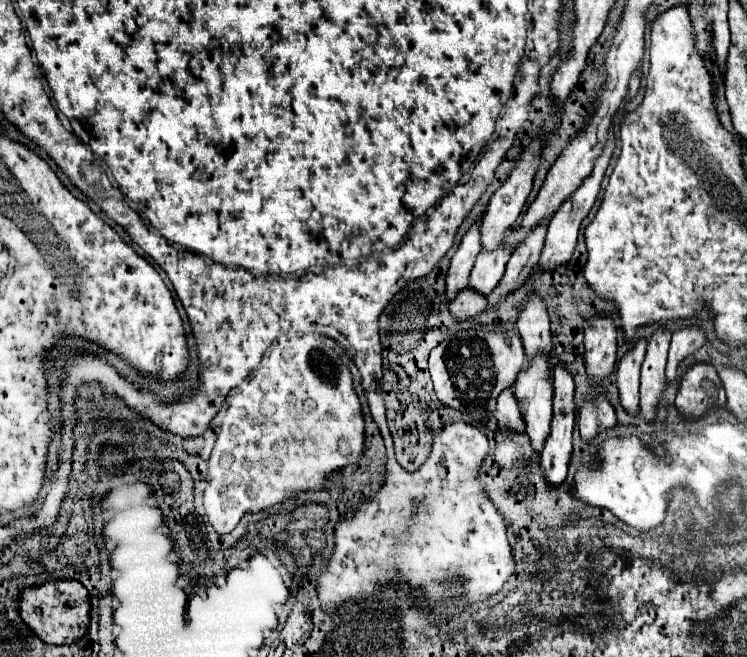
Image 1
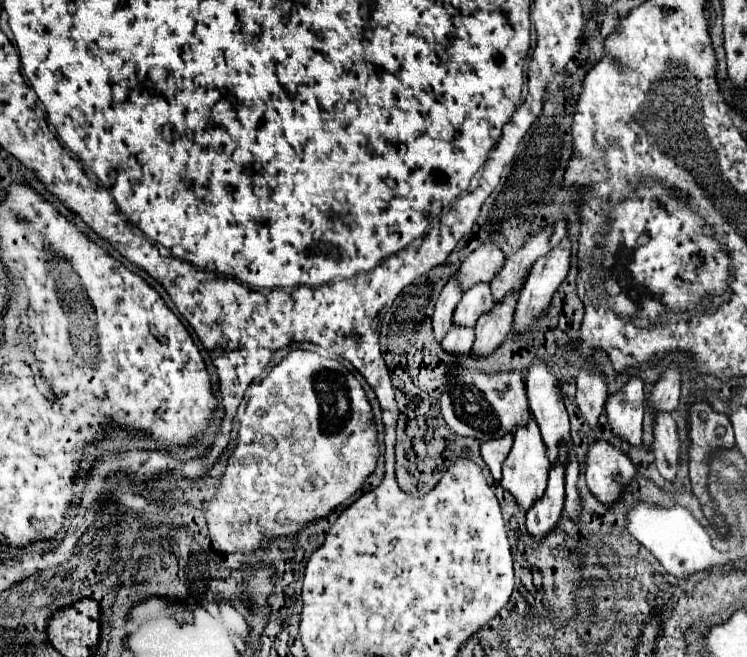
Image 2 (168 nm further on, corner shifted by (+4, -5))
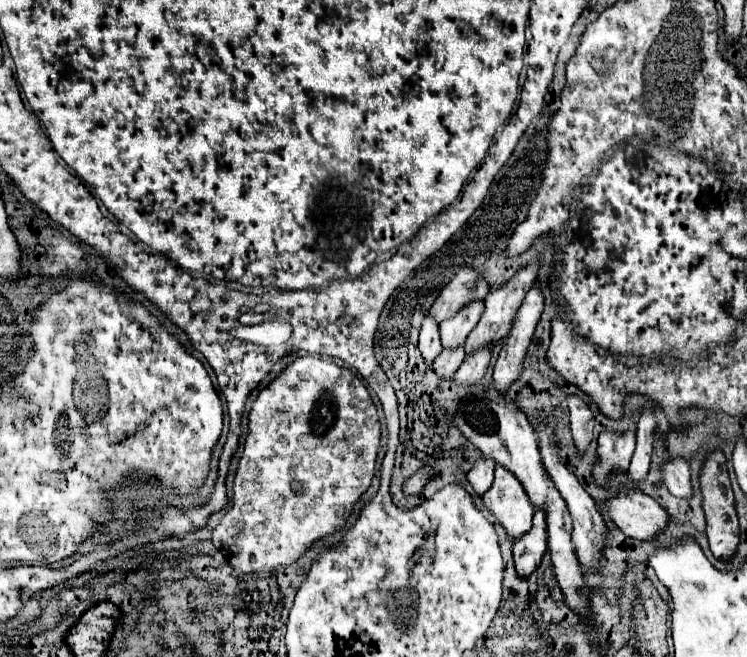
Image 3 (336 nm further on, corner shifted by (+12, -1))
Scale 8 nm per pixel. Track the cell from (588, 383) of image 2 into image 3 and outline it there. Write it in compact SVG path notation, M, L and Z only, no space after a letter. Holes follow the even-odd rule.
M576 394L568 396L568 410L570 410L570 428L572 438L576 442L578 452L584 452L586 446L592 442L592 430L594 430L594 414L590 406L578 398Z

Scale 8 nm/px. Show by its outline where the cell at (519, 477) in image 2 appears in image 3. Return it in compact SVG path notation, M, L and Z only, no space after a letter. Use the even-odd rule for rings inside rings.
M496 466L494 484L482 498L510 538L518 538L532 528L534 506L528 502L528 494L524 494L520 480L504 466Z

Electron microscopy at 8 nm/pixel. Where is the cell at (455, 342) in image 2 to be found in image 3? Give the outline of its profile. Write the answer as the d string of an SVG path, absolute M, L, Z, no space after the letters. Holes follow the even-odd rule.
M456 346L456 350L442 350L432 366L442 378L452 378L462 360L464 360L464 346Z

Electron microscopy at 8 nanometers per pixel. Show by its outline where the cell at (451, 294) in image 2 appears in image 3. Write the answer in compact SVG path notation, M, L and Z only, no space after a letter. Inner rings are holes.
M430 314L424 318L422 328L420 328L420 344L418 344L426 364L430 366L432 360L440 354L442 344L440 344L440 332L438 332L438 322L436 318L430 318Z

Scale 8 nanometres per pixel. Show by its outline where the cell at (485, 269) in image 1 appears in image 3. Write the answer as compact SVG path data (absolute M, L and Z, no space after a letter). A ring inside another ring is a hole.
M476 300L468 306L462 306L452 318L440 322L440 336L442 336L442 346L444 348L454 348L460 346L466 336L474 330L476 322L480 320L480 314L484 310L482 300Z

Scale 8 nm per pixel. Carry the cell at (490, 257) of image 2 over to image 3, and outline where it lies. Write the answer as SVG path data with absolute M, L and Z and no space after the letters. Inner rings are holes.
M464 266L442 288L442 292L438 294L430 312L438 322L442 322L442 320L454 316L468 302L484 300L488 290L490 290L490 286L488 286L488 282L484 282L480 272L474 270L472 266Z

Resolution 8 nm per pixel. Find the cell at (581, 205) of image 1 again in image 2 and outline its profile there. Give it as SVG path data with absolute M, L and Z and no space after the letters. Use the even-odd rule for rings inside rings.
M564 238L552 252L548 252L534 264L518 296L512 328L514 334L526 332L532 326L532 322L544 314L544 310L550 306L554 292L564 282L568 268L570 268L570 240Z

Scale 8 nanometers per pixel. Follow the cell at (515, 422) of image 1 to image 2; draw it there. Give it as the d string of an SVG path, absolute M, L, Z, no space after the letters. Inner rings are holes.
M512 434L504 436L504 438L500 438L500 440L494 440L494 442L484 442L482 448L480 448L482 460L484 460L486 466L490 468L490 474L492 474L492 478L494 478L496 482L500 480L502 462L506 460L510 448L512 448Z

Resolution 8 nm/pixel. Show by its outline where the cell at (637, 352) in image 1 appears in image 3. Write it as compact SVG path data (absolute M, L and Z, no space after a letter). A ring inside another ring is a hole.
M636 420L630 422L626 432L604 430L598 436L598 464L594 466L596 484L604 484L610 470L628 470L630 458L634 454L636 440Z

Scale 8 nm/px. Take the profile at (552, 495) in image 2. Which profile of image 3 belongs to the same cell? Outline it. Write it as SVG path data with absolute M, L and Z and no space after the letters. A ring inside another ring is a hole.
M544 510L534 512L534 526L528 534L522 534L514 542L514 564L522 578L528 578L540 564L542 554L548 548L548 532L544 522Z

